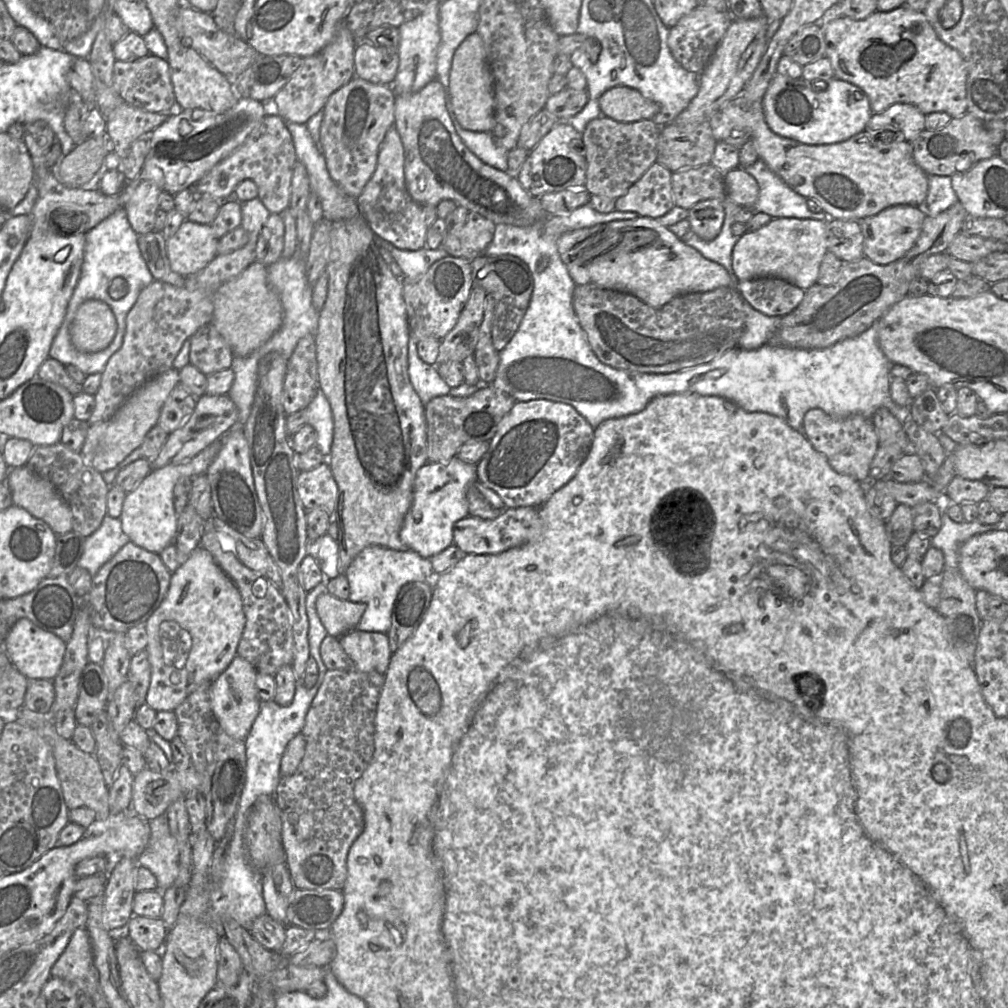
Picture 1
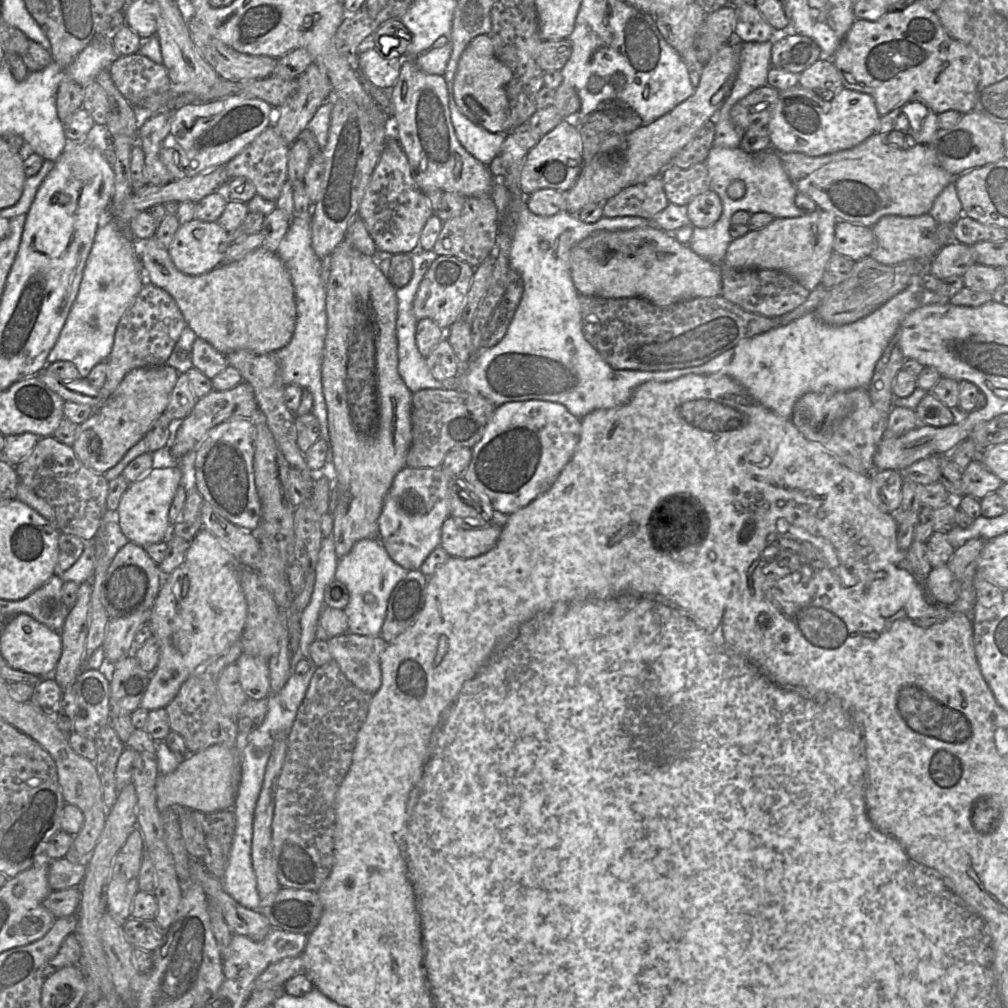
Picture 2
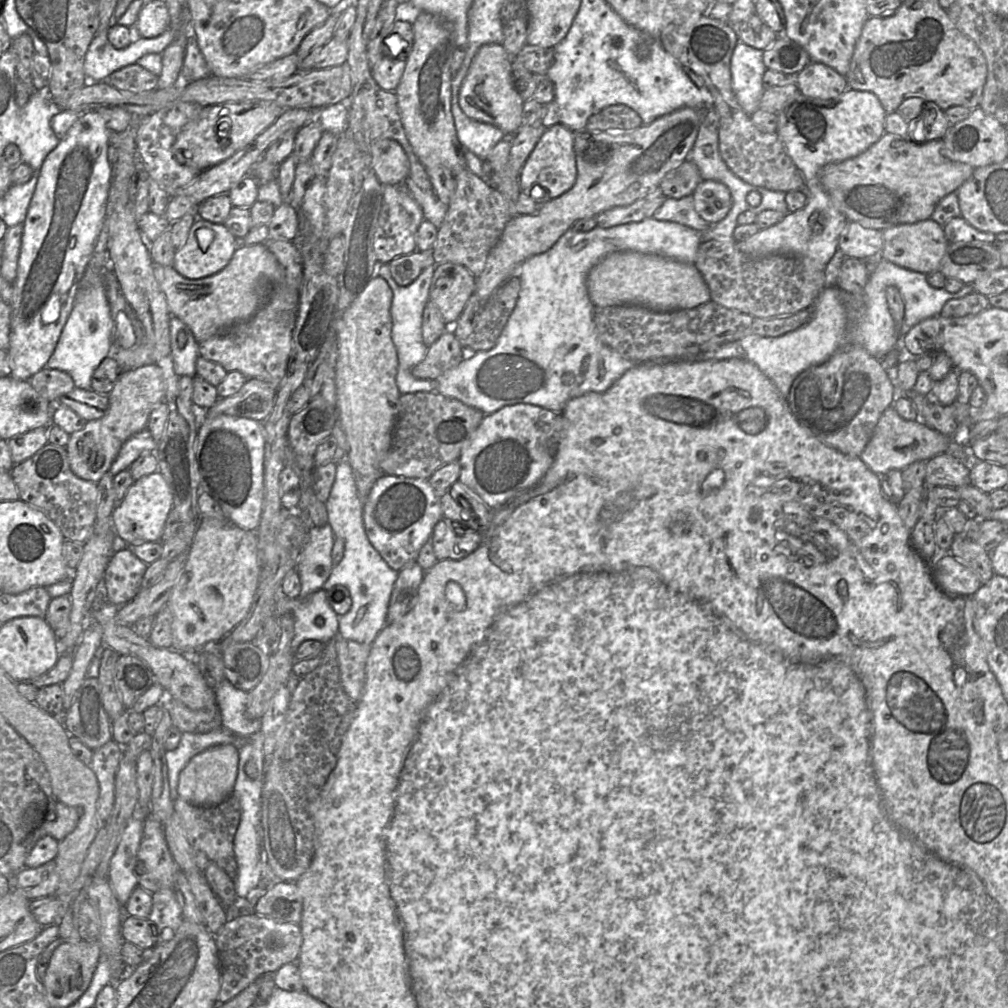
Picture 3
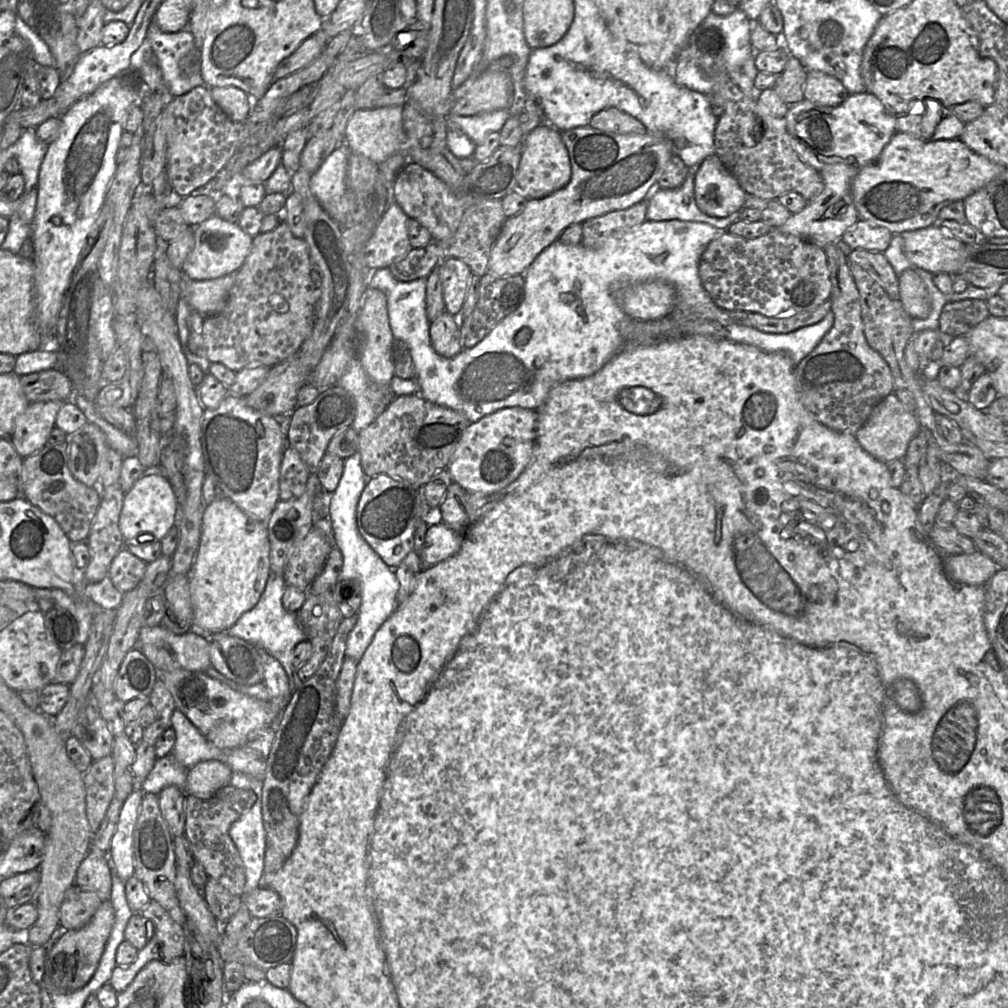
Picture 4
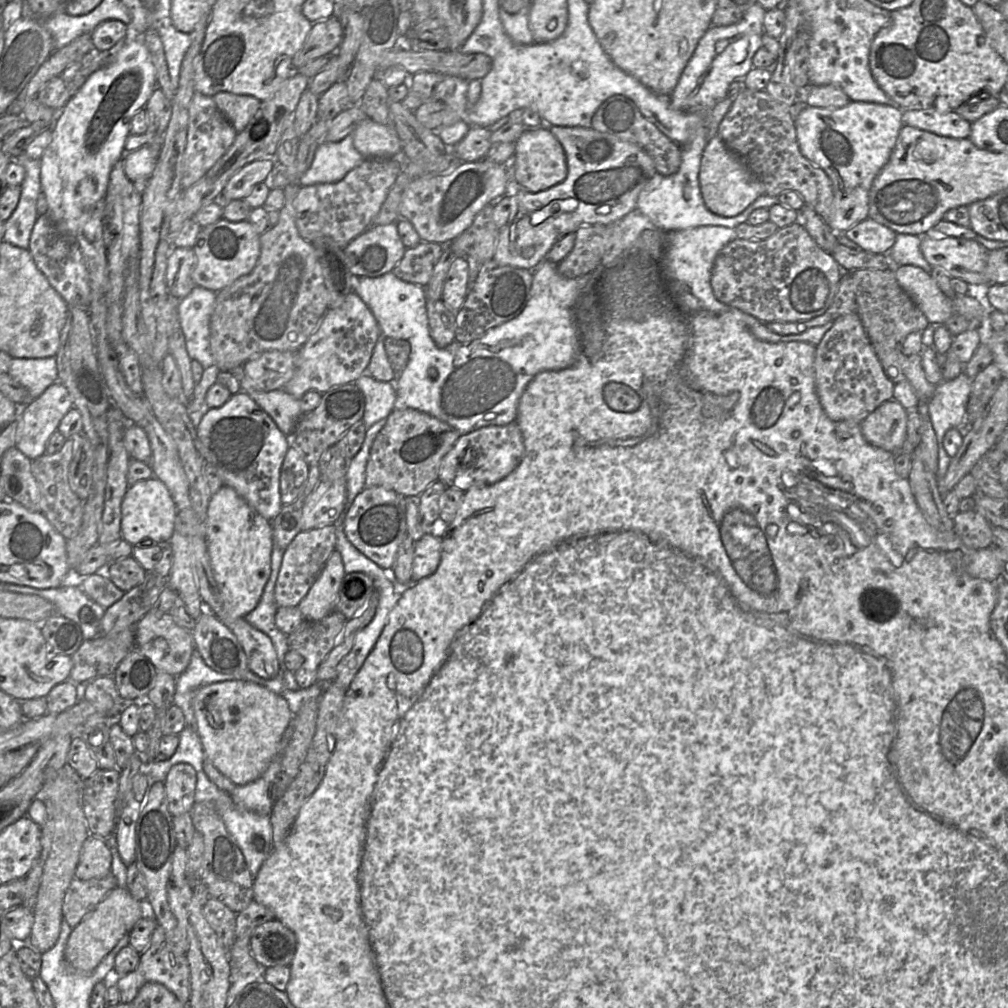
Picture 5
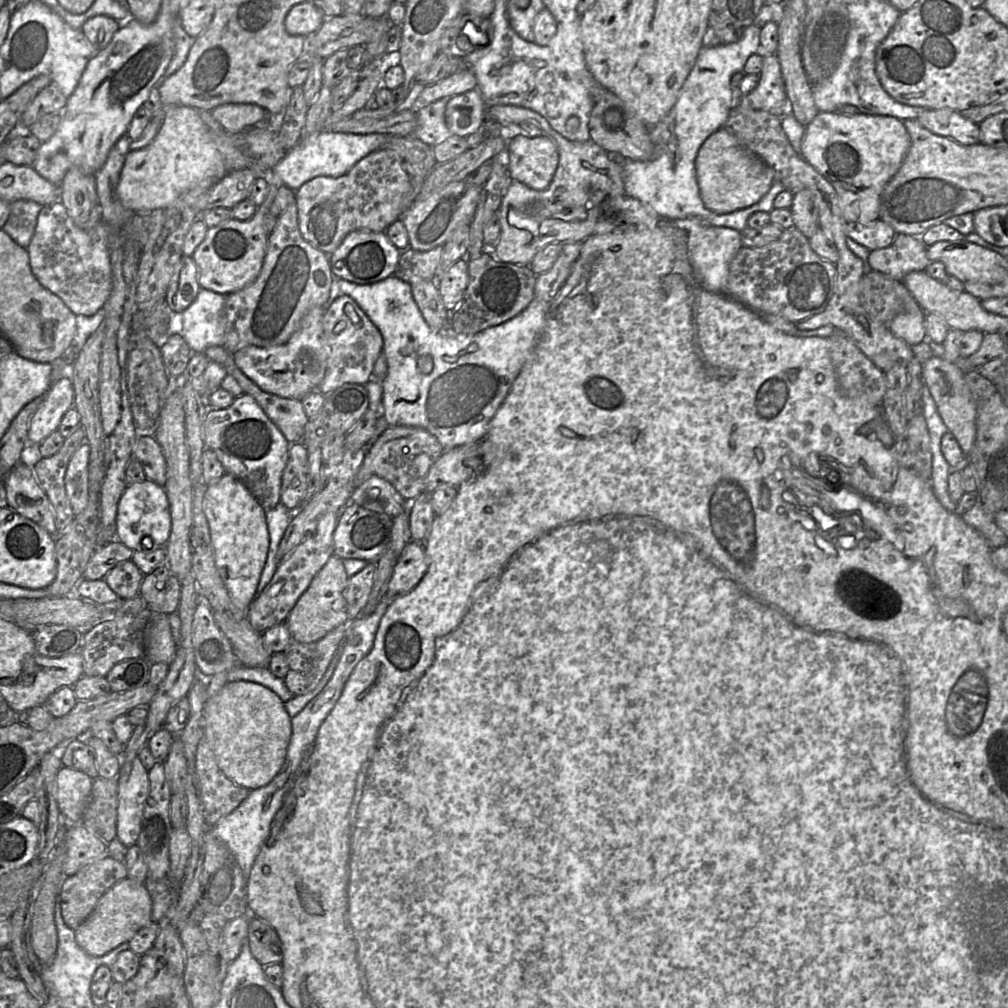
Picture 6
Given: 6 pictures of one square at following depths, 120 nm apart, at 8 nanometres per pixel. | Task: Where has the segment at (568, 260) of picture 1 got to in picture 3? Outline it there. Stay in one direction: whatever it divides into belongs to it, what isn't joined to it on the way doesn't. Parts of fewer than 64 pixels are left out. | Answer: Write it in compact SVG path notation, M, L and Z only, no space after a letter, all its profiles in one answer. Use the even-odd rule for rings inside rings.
M615 252L596 264L586 280L595 307L639 305L656 312L693 308L711 300L710 289L694 263L659 254Z

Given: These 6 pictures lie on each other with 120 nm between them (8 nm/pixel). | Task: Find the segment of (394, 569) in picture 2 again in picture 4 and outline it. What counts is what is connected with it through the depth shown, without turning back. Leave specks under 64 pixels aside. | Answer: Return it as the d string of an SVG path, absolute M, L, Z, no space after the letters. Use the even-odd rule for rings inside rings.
M358 450L350 457L344 459L344 469L337 488L332 492L329 518L333 529L333 545L337 546L343 555L343 566L338 576L338 581L346 579L358 579L362 587L362 603L357 613L357 622L354 628L348 635L345 656L350 657L356 661L360 661L366 649L372 642L376 631L380 626L391 616L396 609L397 593L399 590L399 582L395 575L394 569L390 568L382 558L375 552L375 550L367 543L367 541L360 534L357 527L356 509L361 493L367 482L362 465L361 457Z

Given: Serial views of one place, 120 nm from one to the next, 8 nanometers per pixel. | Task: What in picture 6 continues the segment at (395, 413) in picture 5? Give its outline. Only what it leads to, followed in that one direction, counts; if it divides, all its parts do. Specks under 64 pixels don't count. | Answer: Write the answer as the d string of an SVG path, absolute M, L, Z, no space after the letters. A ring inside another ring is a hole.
M388 426L377 440L367 447L361 468L356 475L356 487L372 475L389 481L406 499L414 499L426 490L426 477L431 466L443 454L438 439L420 427Z

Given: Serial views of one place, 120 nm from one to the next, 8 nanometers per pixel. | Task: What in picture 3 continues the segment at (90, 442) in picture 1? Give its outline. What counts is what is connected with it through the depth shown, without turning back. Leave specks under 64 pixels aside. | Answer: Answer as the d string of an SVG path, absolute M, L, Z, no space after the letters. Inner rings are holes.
M156 364L123 370L108 394L109 407L104 416L88 421L81 430L70 434L65 448L72 472L83 480L99 482L110 471L123 444L147 428L151 412L165 401L165 393L163 372Z

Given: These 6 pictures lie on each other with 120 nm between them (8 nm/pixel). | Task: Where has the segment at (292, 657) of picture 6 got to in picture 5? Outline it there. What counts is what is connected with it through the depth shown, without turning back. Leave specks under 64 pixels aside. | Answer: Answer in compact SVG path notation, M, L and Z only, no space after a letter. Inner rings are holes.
M338 609L319 621L304 619L298 628L288 635L290 649L296 650L302 657L303 663L295 671L295 679L300 688L308 688L317 682L318 668L330 651L334 648L347 622L347 618Z

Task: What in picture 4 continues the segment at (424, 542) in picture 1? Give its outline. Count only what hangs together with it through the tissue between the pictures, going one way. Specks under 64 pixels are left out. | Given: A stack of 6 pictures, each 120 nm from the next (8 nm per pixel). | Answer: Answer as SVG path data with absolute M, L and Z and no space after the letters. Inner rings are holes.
M378 474L368 478L359 498L356 509L357 527L362 537L392 569L395 569L414 548L414 531L416 522L425 518L432 510L426 502L423 488L404 480L391 478L386 474Z

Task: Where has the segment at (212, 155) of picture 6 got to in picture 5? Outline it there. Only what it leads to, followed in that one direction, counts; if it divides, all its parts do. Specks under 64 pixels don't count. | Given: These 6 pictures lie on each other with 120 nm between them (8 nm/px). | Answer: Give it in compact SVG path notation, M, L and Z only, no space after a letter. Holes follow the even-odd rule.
M151 145L125 152L122 160L126 176L136 185L143 185L154 171L157 159L157 149Z

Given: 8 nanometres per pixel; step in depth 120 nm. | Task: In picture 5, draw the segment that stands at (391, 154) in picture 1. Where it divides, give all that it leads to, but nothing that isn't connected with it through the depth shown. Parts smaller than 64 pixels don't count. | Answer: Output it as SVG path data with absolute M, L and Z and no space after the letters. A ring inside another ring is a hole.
M396 223L370 227L344 248L348 268L358 278L391 272L405 251Z

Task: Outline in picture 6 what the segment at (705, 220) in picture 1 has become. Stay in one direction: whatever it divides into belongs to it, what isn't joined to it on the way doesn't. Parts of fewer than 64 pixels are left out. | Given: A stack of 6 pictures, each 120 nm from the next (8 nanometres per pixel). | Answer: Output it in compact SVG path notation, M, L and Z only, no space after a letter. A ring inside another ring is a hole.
M726 128L719 129L702 144L695 168L701 199L706 208L717 214L731 213L756 204L775 181L774 170Z

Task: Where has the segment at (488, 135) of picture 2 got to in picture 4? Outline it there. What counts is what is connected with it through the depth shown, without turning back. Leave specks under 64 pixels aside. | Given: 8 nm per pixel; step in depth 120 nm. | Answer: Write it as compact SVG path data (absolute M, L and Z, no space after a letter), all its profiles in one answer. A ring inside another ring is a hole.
M507 109L483 112L473 116L450 113L448 122L466 134L476 145L479 145L491 132L500 132L509 117Z

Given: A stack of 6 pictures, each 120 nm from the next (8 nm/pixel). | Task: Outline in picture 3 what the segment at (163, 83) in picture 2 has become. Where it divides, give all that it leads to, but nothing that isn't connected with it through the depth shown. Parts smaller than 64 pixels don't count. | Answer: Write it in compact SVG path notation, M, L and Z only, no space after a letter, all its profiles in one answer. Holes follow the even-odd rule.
M134 63L113 72L106 82L119 90L139 93L157 88L158 80L159 76Z

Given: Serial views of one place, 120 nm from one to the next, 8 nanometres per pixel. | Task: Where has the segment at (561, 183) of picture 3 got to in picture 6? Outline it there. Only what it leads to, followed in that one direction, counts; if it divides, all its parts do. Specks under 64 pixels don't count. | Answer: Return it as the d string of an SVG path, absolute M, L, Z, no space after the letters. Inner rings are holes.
M517 135L507 142L507 149L511 178L534 190L547 189L559 164L555 143L545 135Z

